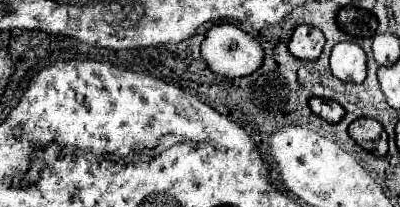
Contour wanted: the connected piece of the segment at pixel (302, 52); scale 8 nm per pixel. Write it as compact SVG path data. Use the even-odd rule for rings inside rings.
M299 25L293 31L293 37L289 41L289 51L299 59L313 61L321 55L323 45L325 45L325 37L321 29L311 27L311 25Z

